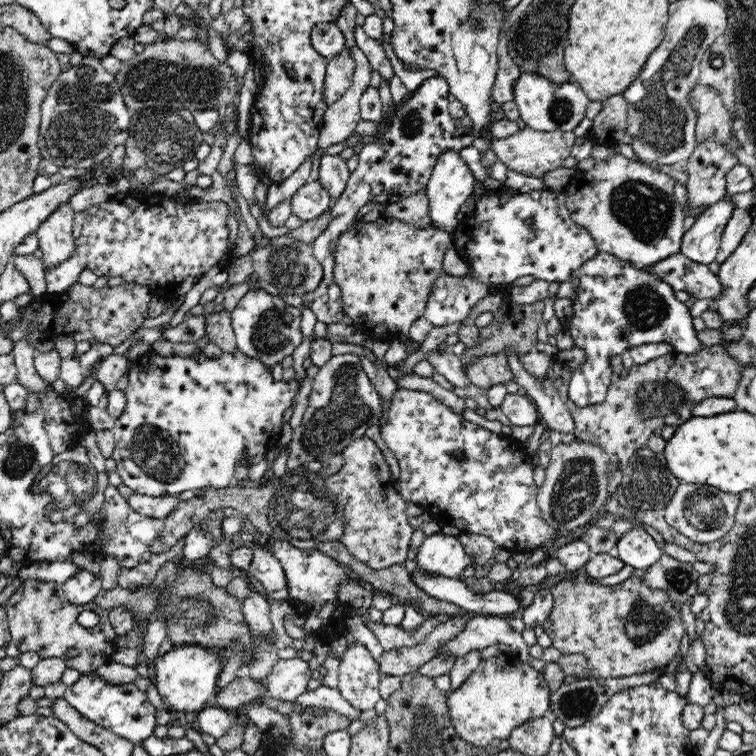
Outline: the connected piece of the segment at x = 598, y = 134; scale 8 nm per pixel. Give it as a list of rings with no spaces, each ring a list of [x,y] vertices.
[[[618,94],[610,96],[602,103],[602,109],[592,120],[592,128],[586,138],[594,145],[612,146],[627,144],[631,146],[632,135],[628,133],[628,102]]]

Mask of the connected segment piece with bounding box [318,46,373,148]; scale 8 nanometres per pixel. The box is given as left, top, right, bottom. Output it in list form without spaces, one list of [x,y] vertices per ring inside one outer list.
[[[360,47],[352,49],[352,57],[356,61],[356,69],[350,88],[336,104],[324,110],[318,142],[320,148],[345,141],[361,122],[359,103],[362,94],[371,86],[373,69]]]

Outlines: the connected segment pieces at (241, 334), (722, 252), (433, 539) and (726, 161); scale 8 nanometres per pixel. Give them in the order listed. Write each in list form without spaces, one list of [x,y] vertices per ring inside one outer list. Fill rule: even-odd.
[[[264,289],[245,292],[231,311],[231,325],[236,336],[238,350],[260,361],[270,371],[280,365],[286,356],[292,355],[302,340],[300,321],[302,312],[294,303],[286,303],[278,295]]]
[[[736,207],[732,210],[732,216],[728,218],[724,232],[717,252],[716,262],[724,262],[740,244],[740,240],[744,238],[746,230],[752,226],[752,217],[750,217],[749,209]]]
[[[442,531],[425,537],[411,562],[418,564],[426,573],[450,579],[458,579],[460,573],[470,572],[473,566],[473,559],[465,554],[459,538],[447,536]]]
[[[713,138],[701,142],[687,160],[687,208],[710,206],[727,194],[724,174],[738,164],[736,155]]]

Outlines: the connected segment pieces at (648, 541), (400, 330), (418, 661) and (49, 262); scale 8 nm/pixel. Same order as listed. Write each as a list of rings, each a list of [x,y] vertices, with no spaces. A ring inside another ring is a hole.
[[[641,528],[631,529],[620,536],[616,552],[616,557],[624,562],[624,565],[632,566],[634,569],[648,569],[663,555],[658,542]]]
[[[397,218],[376,220],[354,220],[336,236],[334,246],[333,277],[341,290],[343,311],[350,316],[358,330],[372,336],[374,340],[407,339],[415,320],[423,317],[434,283],[445,272],[443,258],[446,251],[454,246],[452,233],[436,226],[416,228]]]
[[[467,614],[455,615],[436,626],[422,644],[410,648],[384,651],[379,662],[379,671],[384,675],[404,677],[410,672],[420,670],[423,664],[432,659],[447,642],[458,636],[468,624]]]
[[[68,203],[60,204],[60,207],[50,212],[50,216],[36,229],[44,266],[54,266],[66,260],[75,249],[72,237],[74,212]]]

